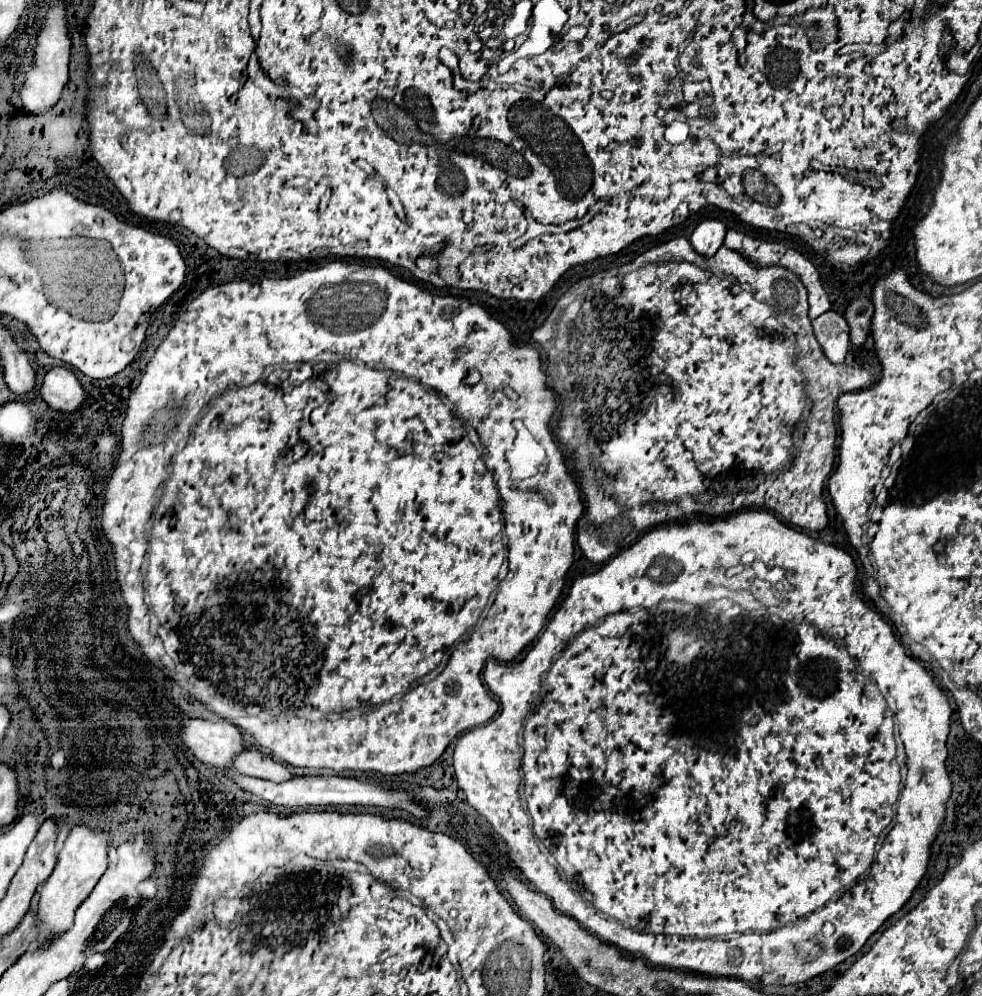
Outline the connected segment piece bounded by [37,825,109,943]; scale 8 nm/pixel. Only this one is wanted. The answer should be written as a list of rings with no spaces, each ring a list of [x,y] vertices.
[[[77,825],[71,829],[63,849],[59,851],[59,861],[49,879],[43,883],[37,903],[37,917],[41,921],[39,943],[47,937],[63,933],[73,923],[73,913],[79,903],[91,893],[101,875],[107,869],[107,849],[109,849],[109,831],[91,825]]]

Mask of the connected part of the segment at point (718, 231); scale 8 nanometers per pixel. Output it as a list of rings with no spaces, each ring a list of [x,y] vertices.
[[[705,219],[693,229],[689,241],[697,253],[711,255],[715,253],[715,249],[719,249],[719,245],[723,245],[723,239],[725,225],[721,223],[721,219]]]

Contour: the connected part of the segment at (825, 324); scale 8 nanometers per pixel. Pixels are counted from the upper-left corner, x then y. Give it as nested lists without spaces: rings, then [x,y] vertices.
[[[829,309],[813,321],[813,329],[819,345],[823,345],[823,353],[827,353],[827,359],[843,363],[849,351],[849,327],[843,315]]]

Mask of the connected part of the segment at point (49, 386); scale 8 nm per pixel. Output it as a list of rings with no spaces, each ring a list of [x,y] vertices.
[[[53,367],[45,373],[39,395],[51,405],[55,411],[75,413],[85,399],[85,391],[73,371],[67,367]]]

